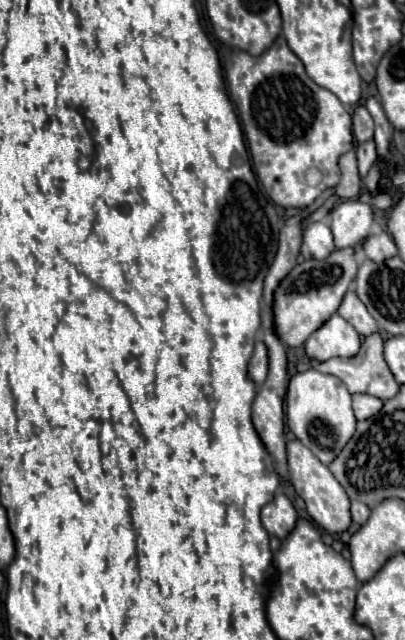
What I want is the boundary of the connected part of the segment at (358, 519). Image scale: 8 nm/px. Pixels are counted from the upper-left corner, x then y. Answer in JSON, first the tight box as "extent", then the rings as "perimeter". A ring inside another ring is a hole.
{"extent":[350,500,370,524],"perimeter":[[[354,500],[352,506],[350,506],[350,514],[352,514],[352,522],[364,524],[364,522],[368,520],[368,516],[370,516],[370,508],[368,508],[364,502]]]}

